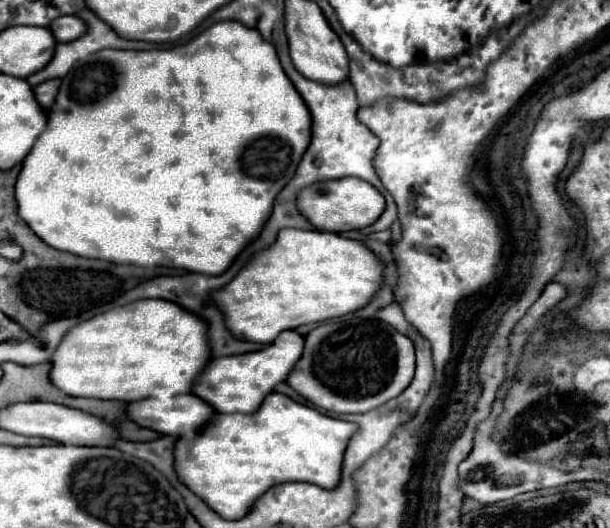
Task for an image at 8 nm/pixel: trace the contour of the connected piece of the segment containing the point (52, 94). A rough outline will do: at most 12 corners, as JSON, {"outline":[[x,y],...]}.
{"outline":[[61,79],[33,87],[35,99],[45,111],[57,97]]}

